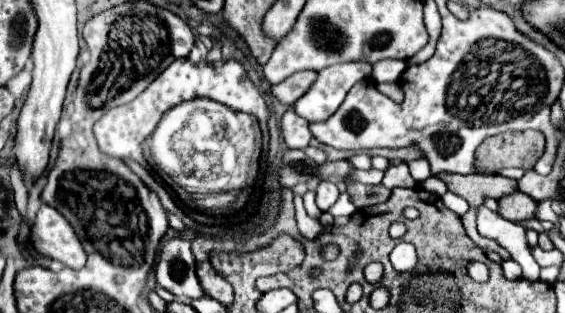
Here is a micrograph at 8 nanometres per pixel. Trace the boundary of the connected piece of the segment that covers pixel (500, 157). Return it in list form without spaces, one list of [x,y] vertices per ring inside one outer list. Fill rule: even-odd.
[[[524,130],[490,136],[476,148],[476,172],[492,174],[506,166],[534,168],[544,152],[544,136],[540,134],[536,130]]]

